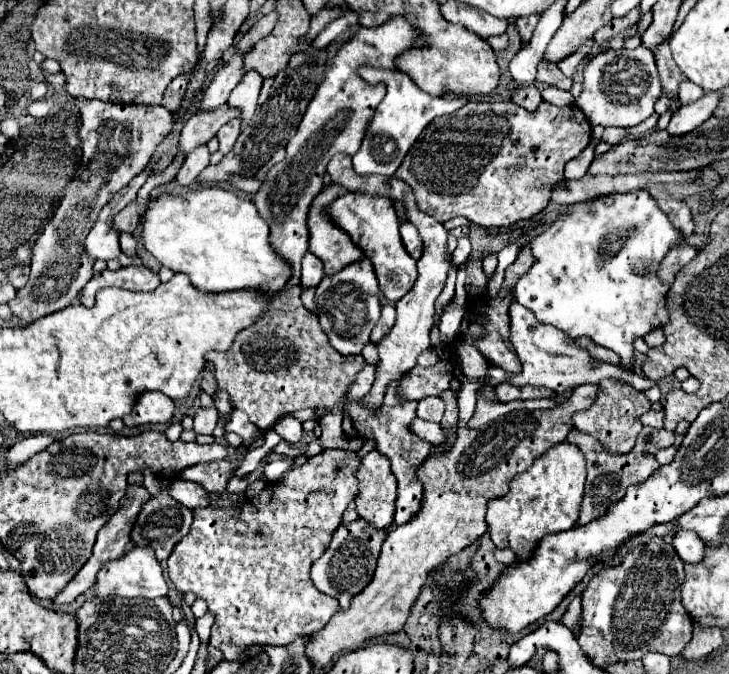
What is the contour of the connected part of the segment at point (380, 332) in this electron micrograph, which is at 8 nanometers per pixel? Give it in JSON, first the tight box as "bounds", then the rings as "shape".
{"bounds":[370,303,396,343],"shape":[[[392,303],[384,305],[384,307],[382,307],[382,315],[380,315],[380,321],[376,323],[376,327],[374,327],[372,333],[370,333],[370,343],[378,343],[378,341],[392,329],[394,319],[396,319],[396,309],[394,309],[394,305],[392,305]]]}

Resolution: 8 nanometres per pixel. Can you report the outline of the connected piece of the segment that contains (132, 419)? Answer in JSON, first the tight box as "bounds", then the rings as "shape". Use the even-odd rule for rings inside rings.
{"bounds":[124,391,174,427],"shape":[[[144,391],[136,401],[136,407],[132,407],[132,415],[124,417],[124,423],[128,427],[162,425],[172,419],[172,413],[174,401],[168,399],[168,395],[160,395],[160,391]]]}

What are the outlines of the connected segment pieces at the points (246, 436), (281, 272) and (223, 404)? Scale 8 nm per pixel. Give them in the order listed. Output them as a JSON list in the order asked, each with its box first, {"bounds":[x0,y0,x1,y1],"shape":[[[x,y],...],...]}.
[{"bounds":[228,411,275,443],"shape":[[[234,411],[234,413],[232,413],[232,421],[230,421],[230,425],[228,425],[228,431],[234,431],[234,433],[242,435],[244,443],[248,443],[254,435],[258,435],[258,433],[266,435],[269,430],[274,429],[274,426],[275,424],[267,430],[258,429],[258,427],[254,427],[254,425],[250,423],[250,419],[248,419],[242,411]]]},{"bounds":[142,189,292,297],"shape":[[[196,189],[188,197],[164,195],[150,199],[146,213],[142,215],[142,243],[164,265],[176,273],[190,277],[190,283],[202,293],[226,293],[238,289],[254,289],[266,297],[278,293],[292,277],[292,267],[270,247],[268,223],[258,215],[250,199],[238,199],[232,191],[224,189]]]},{"bounds":[212,391,234,417],"shape":[[[216,391],[216,395],[212,395],[212,399],[214,399],[214,407],[220,411],[220,415],[230,417],[234,407],[232,407],[232,401],[230,401],[228,393],[226,391]]]}]

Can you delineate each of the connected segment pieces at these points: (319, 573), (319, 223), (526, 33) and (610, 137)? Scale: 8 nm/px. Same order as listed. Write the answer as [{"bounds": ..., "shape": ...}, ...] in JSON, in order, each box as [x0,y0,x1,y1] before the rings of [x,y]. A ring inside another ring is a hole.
[{"bounds":[312,519,388,609],"shape":[[[358,519],[350,525],[340,525],[334,533],[334,539],[326,553],[312,565],[312,581],[324,595],[338,599],[340,609],[348,609],[354,595],[358,595],[374,575],[376,559],[380,555],[382,541],[386,539],[388,531],[376,531],[364,519]]]},{"bounds":[308,185,364,275],"shape":[[[338,185],[326,187],[310,205],[308,213],[308,229],[310,229],[310,241],[308,241],[308,251],[314,253],[322,265],[324,265],[324,275],[332,275],[346,267],[348,263],[362,259],[364,253],[354,247],[352,239],[344,235],[344,231],[336,225],[332,225],[324,215],[324,207],[332,203],[336,197],[346,194],[348,189],[342,189]]]},{"bounds":[516,15,540,41],"shape":[[[536,15],[524,17],[524,19],[516,19],[516,31],[520,33],[520,39],[522,39],[522,41],[528,41],[528,39],[532,37],[532,31],[534,31],[538,19],[540,19],[540,17],[536,17]]]},{"bounds":[600,127,626,145],"shape":[[[608,127],[608,129],[604,129],[600,141],[610,143],[610,145],[616,145],[616,143],[620,143],[624,139],[624,135],[626,135],[626,131],[622,127]]]}]

